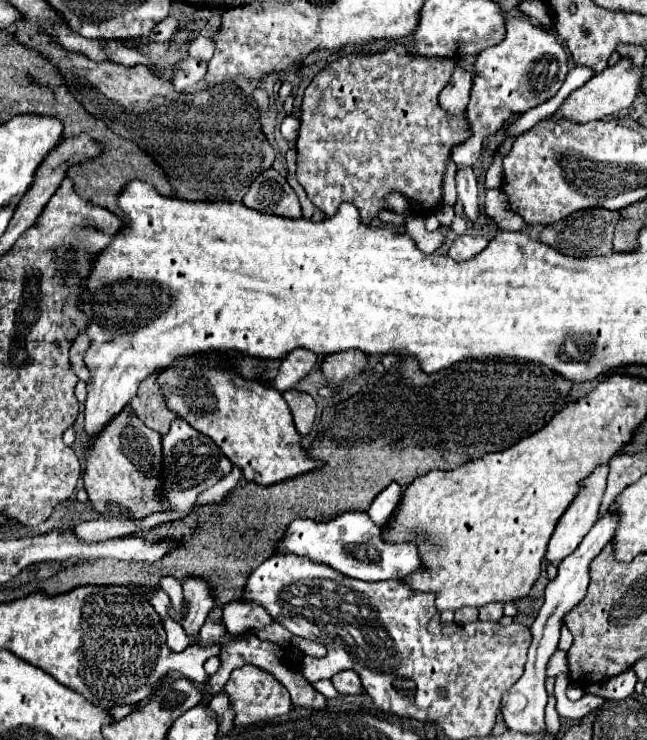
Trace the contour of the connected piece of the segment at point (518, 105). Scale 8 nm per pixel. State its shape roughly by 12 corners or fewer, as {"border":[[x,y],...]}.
{"border":[[528,18],[478,54],[472,136],[452,150],[474,168],[488,136],[560,90],[568,56]]}

